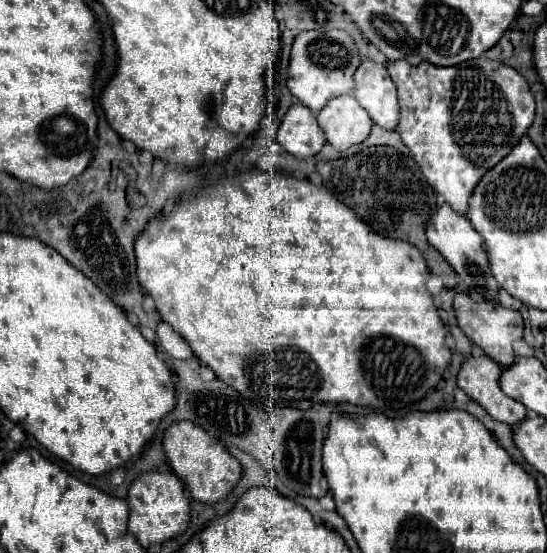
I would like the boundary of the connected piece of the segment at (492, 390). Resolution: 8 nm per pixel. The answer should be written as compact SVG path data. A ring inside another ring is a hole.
M486 355L464 357L456 383L468 397L472 397L480 407L484 407L494 419L516 425L518 419L526 415L526 407L508 395L502 393L498 387L502 367Z

